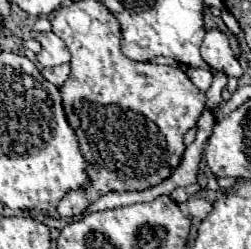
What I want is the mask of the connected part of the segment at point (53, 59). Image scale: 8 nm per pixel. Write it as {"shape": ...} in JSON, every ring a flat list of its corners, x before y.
{"shape":[[41,32,35,36,41,46,43,46,43,52,37,56,37,60,43,64,43,66,59,66,63,62,69,62,69,50,65,46,65,42,55,36,53,32]]}

